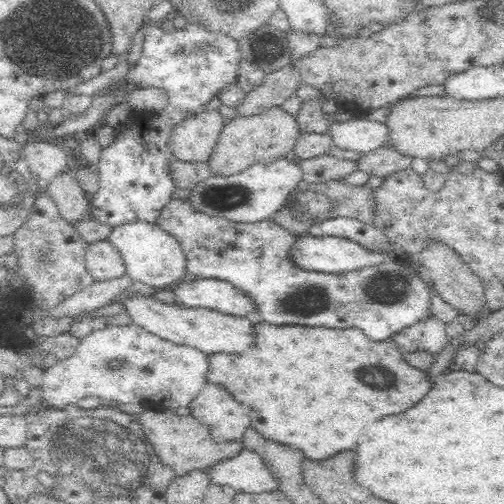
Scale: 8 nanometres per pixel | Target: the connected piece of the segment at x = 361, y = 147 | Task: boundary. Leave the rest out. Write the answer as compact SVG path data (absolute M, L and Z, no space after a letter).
M365 118L332 124L330 136L338 149L352 150L362 154L387 146L391 139L390 127L386 125L386 122L374 122Z

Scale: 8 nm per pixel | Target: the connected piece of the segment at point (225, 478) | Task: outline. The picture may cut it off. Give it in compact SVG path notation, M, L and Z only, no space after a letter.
M246 448L235 457L215 464L206 473L211 484L228 484L245 493L283 492L280 481L268 470L263 458Z

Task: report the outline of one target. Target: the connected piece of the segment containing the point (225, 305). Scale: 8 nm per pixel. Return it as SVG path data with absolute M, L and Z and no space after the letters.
M195 278L181 281L168 288L176 296L175 303L181 307L204 307L222 314L246 316L254 311L252 301L242 290L217 278Z

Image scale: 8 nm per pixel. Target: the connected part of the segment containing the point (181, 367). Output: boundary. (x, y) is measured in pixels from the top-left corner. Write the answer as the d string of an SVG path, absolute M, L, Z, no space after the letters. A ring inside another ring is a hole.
M136 324L102 327L81 339L71 357L59 360L44 370L40 401L47 406L66 406L77 403L84 396L95 396L105 402L138 403L145 408L174 410L177 407L188 407L188 402L206 384L208 371L209 357L197 348L164 340ZM112 360L118 362L114 368Z

